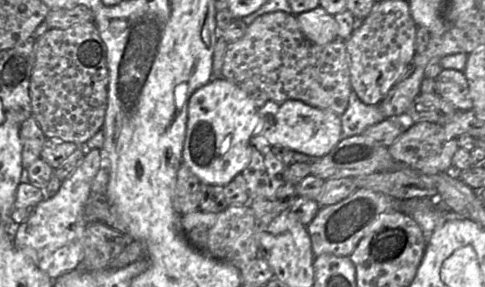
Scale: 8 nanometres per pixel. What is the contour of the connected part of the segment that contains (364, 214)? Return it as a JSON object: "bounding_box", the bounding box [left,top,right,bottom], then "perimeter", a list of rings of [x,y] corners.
{"bounding_box":[306,188,419,257],"perimeter":[[[358,188],[347,198],[328,206],[320,207],[318,213],[313,220],[306,226],[312,246],[312,252],[315,257],[323,254],[331,254],[338,257],[349,256],[356,248],[359,241],[367,233],[368,227],[382,214],[391,210],[402,209],[402,203],[407,201],[413,201],[419,199],[410,200],[397,200],[389,197],[380,192],[376,192],[366,188]]]}

